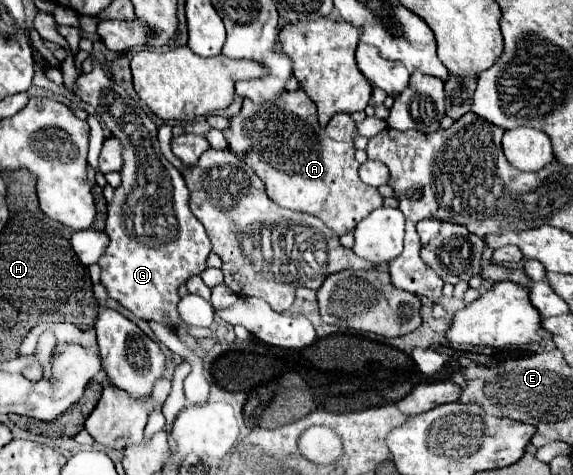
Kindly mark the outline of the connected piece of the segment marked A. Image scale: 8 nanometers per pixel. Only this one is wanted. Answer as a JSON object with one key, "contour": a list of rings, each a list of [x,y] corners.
{"contour":[[[295,90],[263,104],[245,98],[243,108],[229,122],[229,128],[223,130],[227,148],[259,174],[275,204],[321,218],[335,236],[351,232],[371,210],[381,206],[383,198],[377,188],[361,182],[357,174],[359,162],[353,148],[357,130],[349,114],[335,114],[325,128],[315,132],[315,104],[303,90]]]}

